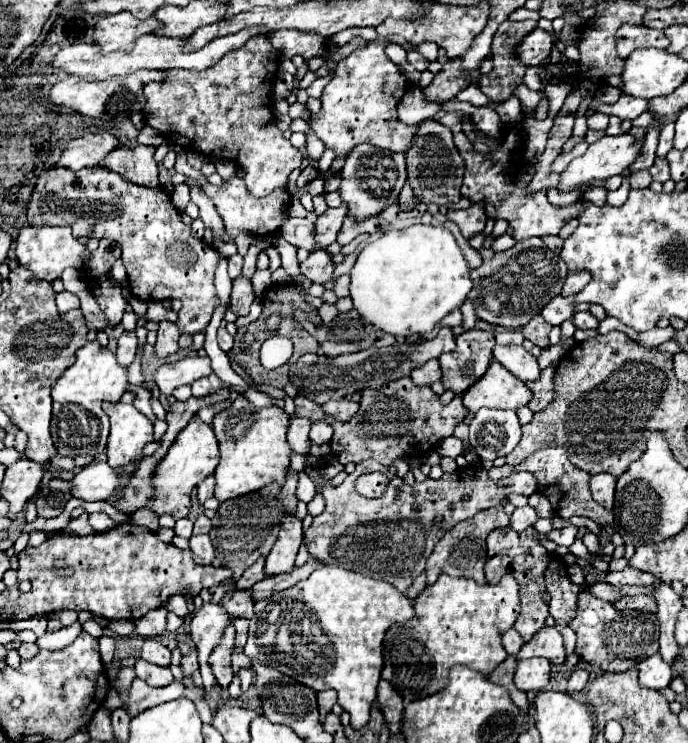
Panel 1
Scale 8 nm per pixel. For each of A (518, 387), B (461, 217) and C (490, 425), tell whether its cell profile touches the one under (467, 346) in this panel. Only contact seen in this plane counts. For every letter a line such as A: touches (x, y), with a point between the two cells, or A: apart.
A: touches (479, 378)
B: apart
C: apart

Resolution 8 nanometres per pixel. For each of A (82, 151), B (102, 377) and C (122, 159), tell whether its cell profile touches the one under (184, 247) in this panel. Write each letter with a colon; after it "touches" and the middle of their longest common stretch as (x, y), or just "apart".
A: touches (79, 169)
B: apart
C: touches (128, 179)

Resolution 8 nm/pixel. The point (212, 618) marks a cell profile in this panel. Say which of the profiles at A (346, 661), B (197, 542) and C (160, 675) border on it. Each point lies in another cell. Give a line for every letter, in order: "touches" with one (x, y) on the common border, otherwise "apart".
A: apart
B: apart
C: apart

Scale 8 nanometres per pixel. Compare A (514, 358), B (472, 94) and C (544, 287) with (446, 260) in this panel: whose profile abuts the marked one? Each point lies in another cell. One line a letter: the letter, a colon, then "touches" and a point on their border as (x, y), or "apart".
A: apart
B: apart
C: touches (472, 285)

